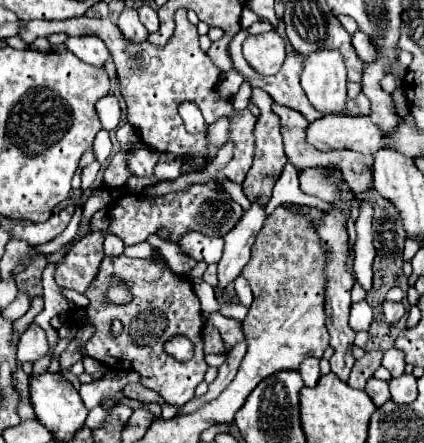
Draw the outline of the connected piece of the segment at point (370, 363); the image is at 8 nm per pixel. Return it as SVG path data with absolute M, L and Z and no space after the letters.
M369 350L363 358L355 360L355 366L351 370L351 376L349 376L347 384L351 388L365 388L365 382L381 366L381 360L383 360L383 352L381 350Z

